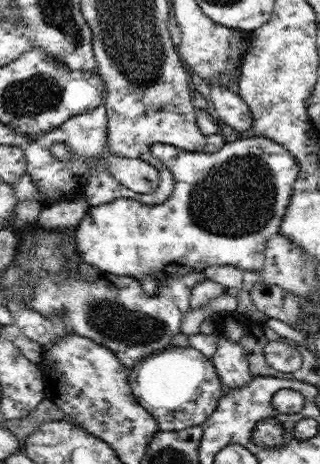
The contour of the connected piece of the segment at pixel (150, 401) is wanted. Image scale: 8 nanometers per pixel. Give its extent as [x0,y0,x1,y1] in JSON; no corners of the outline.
[132,345,226,431]

